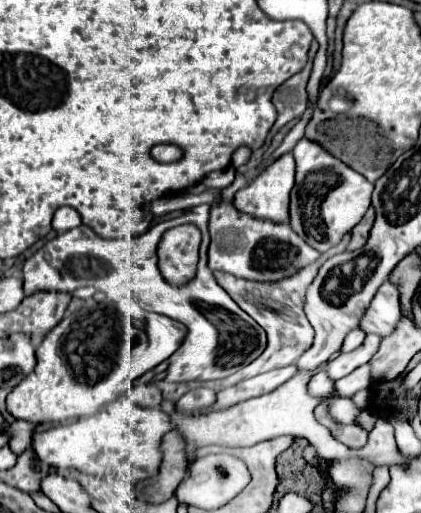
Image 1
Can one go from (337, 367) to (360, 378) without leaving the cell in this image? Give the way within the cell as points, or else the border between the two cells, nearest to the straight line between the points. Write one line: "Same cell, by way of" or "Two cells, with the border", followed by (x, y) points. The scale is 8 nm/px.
Two cells, with the border (335, 382), (347, 376), (360, 366), (367, 364), (369, 362)

